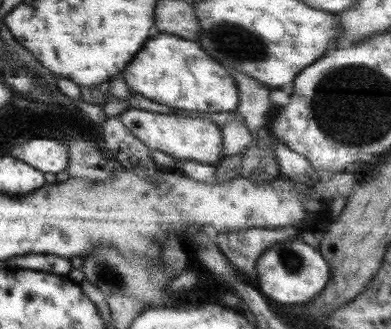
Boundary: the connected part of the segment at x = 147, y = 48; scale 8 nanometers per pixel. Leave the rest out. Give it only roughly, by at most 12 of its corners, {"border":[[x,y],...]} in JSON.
{"border":[[160,32],[122,75],[180,111],[234,112],[236,79],[198,42]]}

